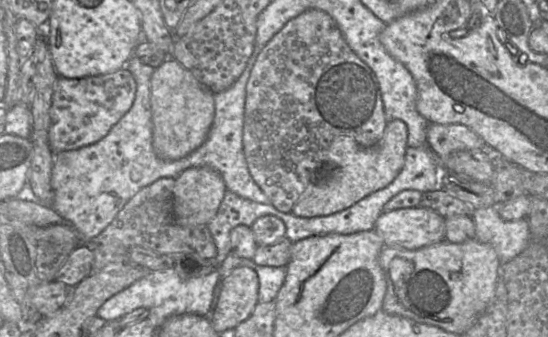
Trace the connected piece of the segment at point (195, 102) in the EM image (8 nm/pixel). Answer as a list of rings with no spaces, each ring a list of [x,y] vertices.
[[[168,58],[154,69],[150,81],[150,101],[152,145],[157,157],[165,161],[178,160],[205,142],[215,115],[214,93],[176,60]]]

